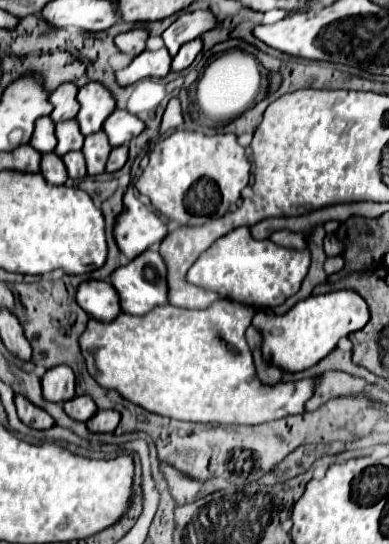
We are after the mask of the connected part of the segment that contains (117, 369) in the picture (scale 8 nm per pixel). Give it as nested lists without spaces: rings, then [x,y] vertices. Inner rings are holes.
[[[217,300],[217,304],[205,310],[185,310],[165,304],[153,308],[147,316],[127,316],[121,312],[111,324],[89,318],[83,336],[79,336],[79,346],[87,372],[99,386],[117,390],[125,400],[159,416],[189,422],[263,424],[289,414],[303,414],[303,404],[313,396],[317,380],[305,378],[299,382],[279,382],[275,386],[263,386],[259,382],[251,350],[245,342],[245,330],[253,314],[255,310],[251,306],[233,300]]]

